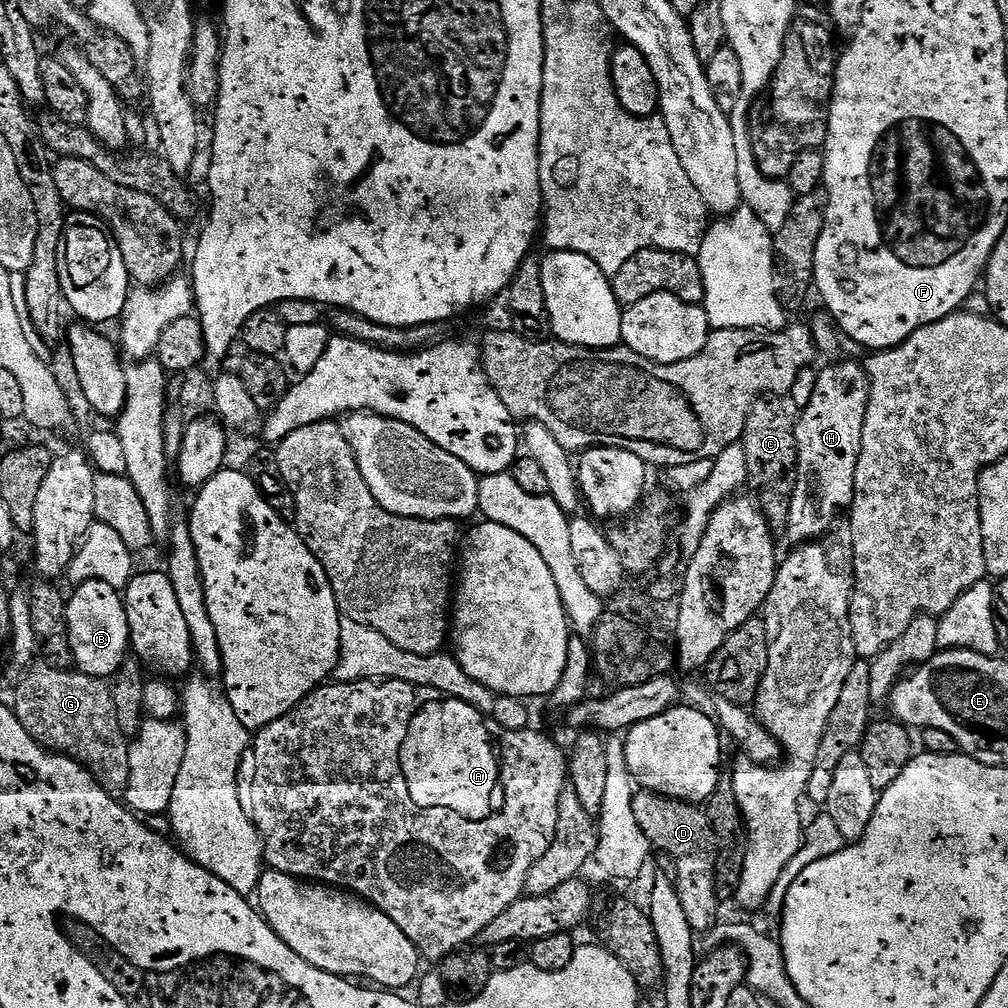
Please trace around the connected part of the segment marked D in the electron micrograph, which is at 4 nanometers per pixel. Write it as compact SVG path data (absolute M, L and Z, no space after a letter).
M640 790L633 795L634 818L638 818L638 826L646 834L649 845L660 852L665 852L676 867L674 883L678 890L678 902L682 902L682 910L686 914L686 922L690 922L693 933L703 934L717 923L716 911L722 904L722 898L716 893L716 835L708 821L708 813L703 807L687 804L685 800L672 800L669 796L660 796L656 792Z

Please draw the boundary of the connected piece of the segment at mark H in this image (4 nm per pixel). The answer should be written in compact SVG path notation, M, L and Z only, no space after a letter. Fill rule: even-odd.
M840 360L837 364L828 364L816 376L816 385L812 388L812 397L804 408L800 420L795 421L796 430L796 485L792 491L790 512L786 533L799 546L805 542L816 542L823 532L832 528L832 523L840 516L840 511L851 509L854 494L854 474L860 457L862 426L866 418L866 406L870 396L868 370L856 360Z

